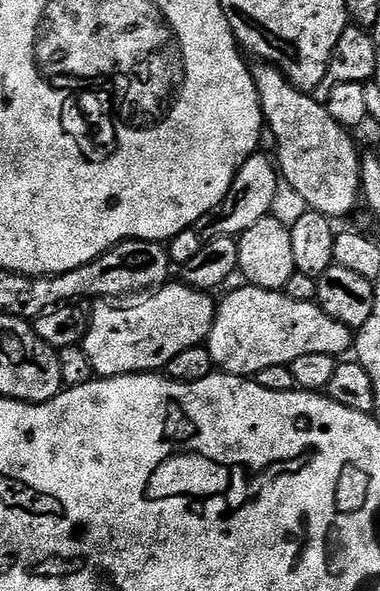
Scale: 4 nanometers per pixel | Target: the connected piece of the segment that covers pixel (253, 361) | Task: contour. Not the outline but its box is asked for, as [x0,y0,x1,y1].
[207,286,355,378]

